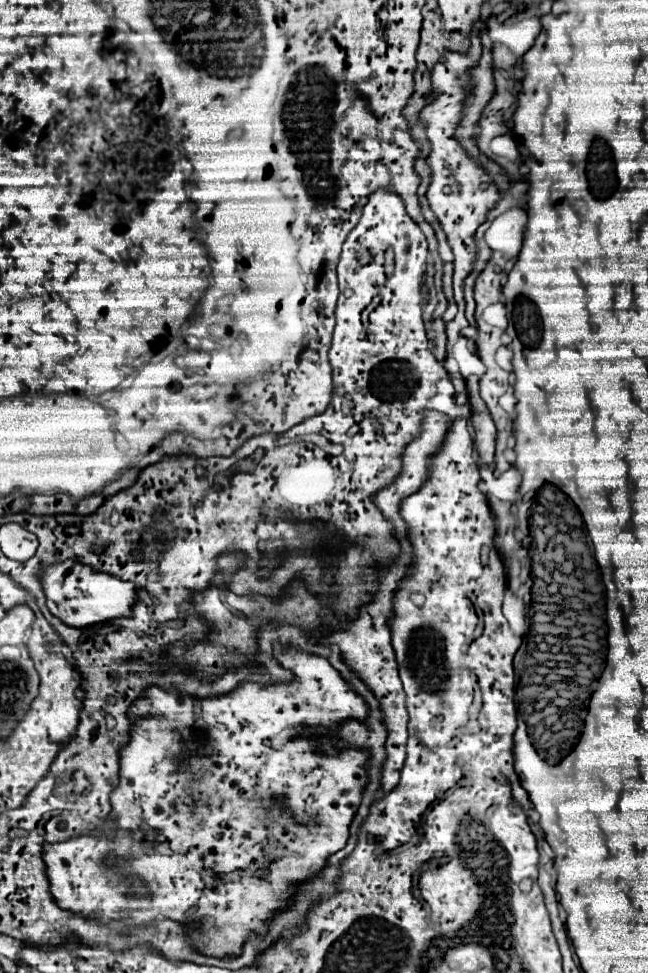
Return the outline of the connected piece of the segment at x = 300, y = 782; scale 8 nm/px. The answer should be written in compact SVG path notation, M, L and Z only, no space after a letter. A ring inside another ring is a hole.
M274 643L274 655L296 675L290 685L260 687L256 683L244 683L228 695L204 701L150 687L144 699L138 699L132 705L130 717L134 719L134 727L130 731L130 743L120 751L120 785L112 791L112 819L118 819L116 839L76 837L44 847L50 891L62 909L98 917L102 921L128 919L128 925L148 925L158 917L180 923L210 917L214 919L212 927L202 929L202 935L196 935L192 943L206 955L238 955L246 935L250 931L264 935L266 921L272 913L286 907L286 899L294 891L290 889L290 883L306 881L318 873L326 865L328 855L346 845L348 825L358 809L362 787L366 785L366 753L344 747L344 753L336 757L316 755L314 737L310 737L306 727L336 727L346 719L364 719L368 713L366 705L328 659L296 649L284 653L278 643ZM190 729L202 729L208 735L210 753L206 755L206 761L194 759L190 761L190 767L180 767L180 737L186 739ZM194 779L202 779L202 785L206 787L206 795L200 795L198 799L186 793ZM272 797L286 797L286 809L272 807ZM108 855L124 859L118 861L118 869L104 869L102 859ZM132 873L134 877L142 877L150 887L150 899L126 899L130 889L126 889L128 883L122 875Z

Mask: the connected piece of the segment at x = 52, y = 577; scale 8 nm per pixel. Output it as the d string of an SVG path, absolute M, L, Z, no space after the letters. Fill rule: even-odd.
M70 559L46 567L42 585L48 597L48 609L72 627L88 627L116 617L128 617L130 607L136 601L136 587L132 583L120 581L102 571L92 571L88 565L80 565Z

